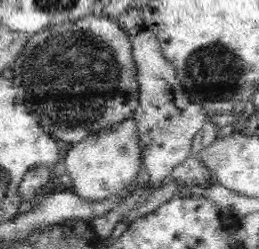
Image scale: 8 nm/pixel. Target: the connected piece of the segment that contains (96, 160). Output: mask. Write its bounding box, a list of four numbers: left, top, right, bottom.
[63,118,142,202]

